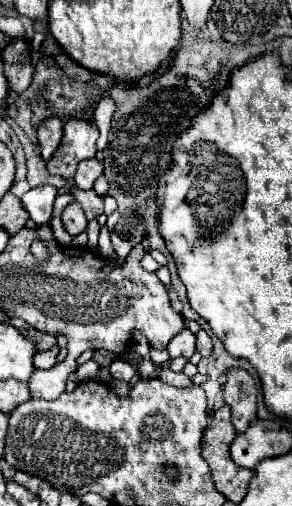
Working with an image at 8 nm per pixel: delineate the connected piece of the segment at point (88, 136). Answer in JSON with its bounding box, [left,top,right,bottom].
[46,119,98,179]

